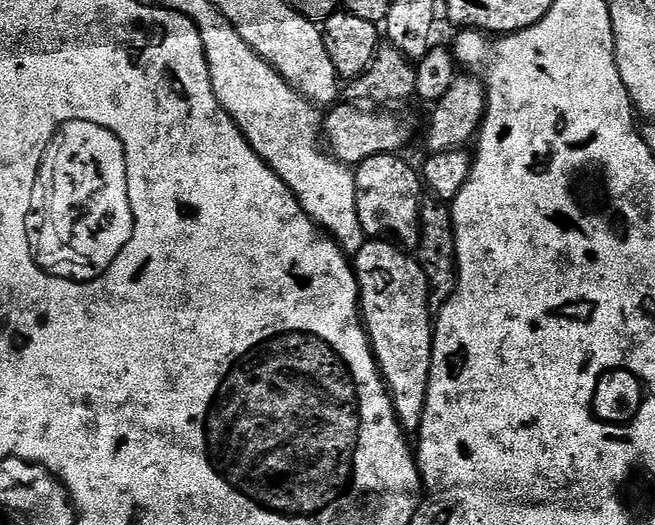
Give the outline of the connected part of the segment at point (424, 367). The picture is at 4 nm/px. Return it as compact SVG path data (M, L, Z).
M384 238L365 239L354 254L355 287L358 289L358 312L362 317L368 343L372 345L372 357L380 369L380 378L392 400L392 409L405 433L415 433L420 426L420 415L424 409L424 394L428 389L428 362L432 357L433 317L428 316L430 289L419 259L407 256L403 247Z

